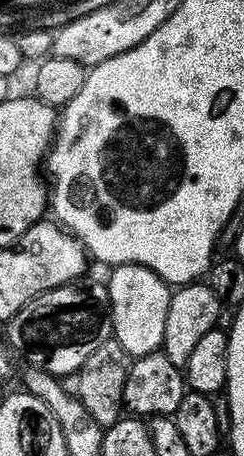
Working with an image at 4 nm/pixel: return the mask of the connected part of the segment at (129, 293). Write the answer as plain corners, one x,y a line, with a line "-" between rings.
124,264
113,267
109,271
110,278
105,279
110,297
110,315
114,325
112,337
128,352
131,359
142,358
145,354
151,354
153,350
161,347
164,340
164,320
168,317
168,304
170,303
171,287
156,272
144,268
140,264

